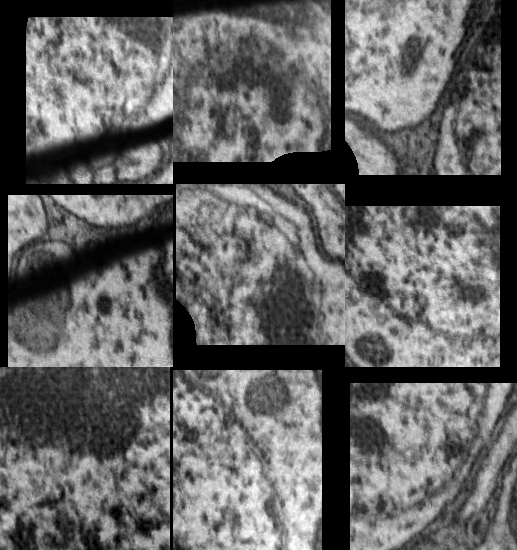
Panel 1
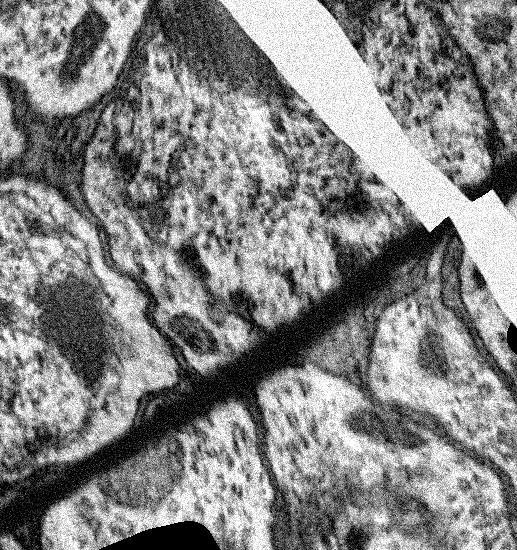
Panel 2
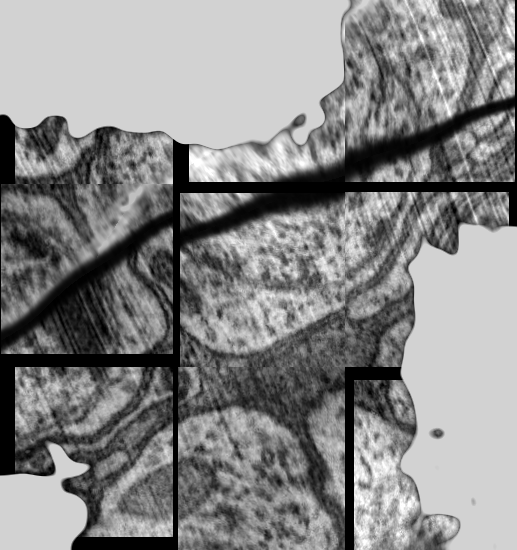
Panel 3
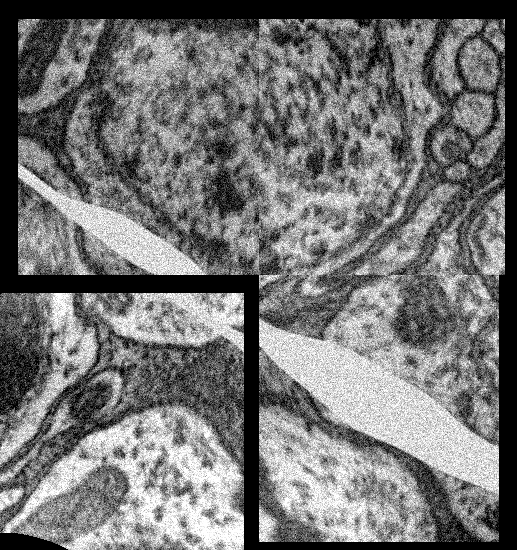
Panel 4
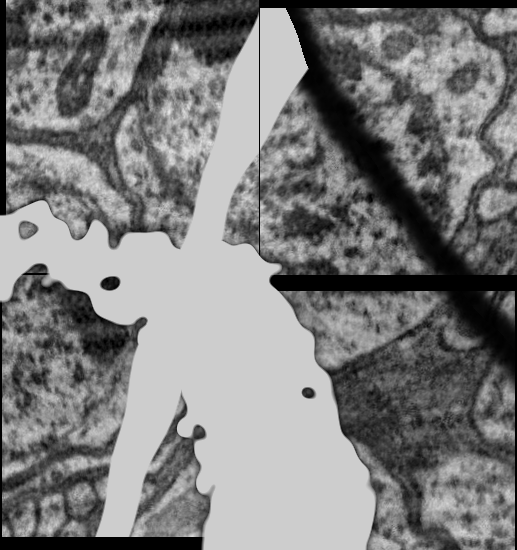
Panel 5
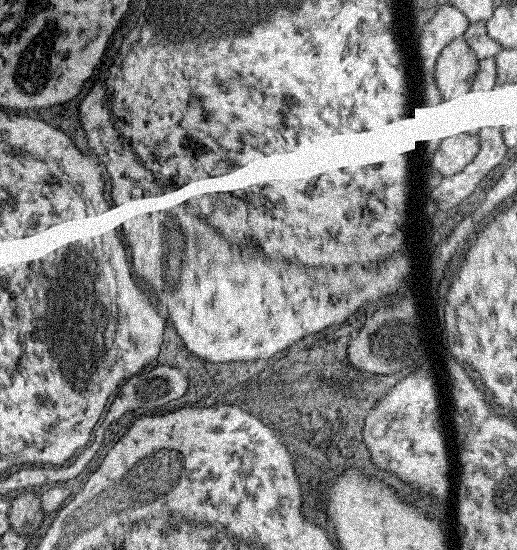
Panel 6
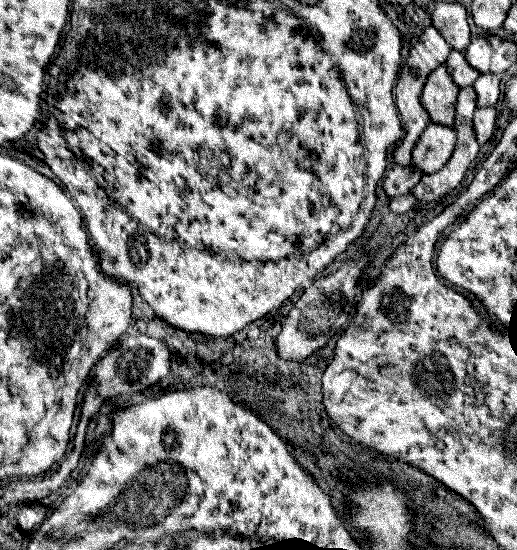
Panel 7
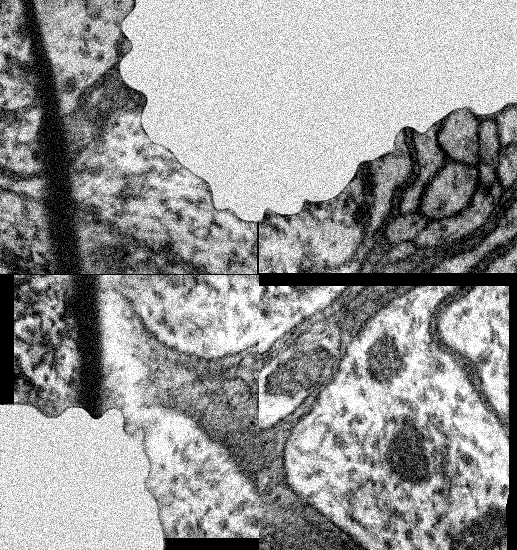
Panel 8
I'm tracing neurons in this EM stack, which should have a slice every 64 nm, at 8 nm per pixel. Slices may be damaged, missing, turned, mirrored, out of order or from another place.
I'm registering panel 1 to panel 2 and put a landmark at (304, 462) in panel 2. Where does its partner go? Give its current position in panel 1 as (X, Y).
(193, 57)

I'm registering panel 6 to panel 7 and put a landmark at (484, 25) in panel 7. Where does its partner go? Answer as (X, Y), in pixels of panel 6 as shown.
(505, 0)

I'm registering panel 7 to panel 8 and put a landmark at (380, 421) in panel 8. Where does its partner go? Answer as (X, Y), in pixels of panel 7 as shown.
(402, 354)

